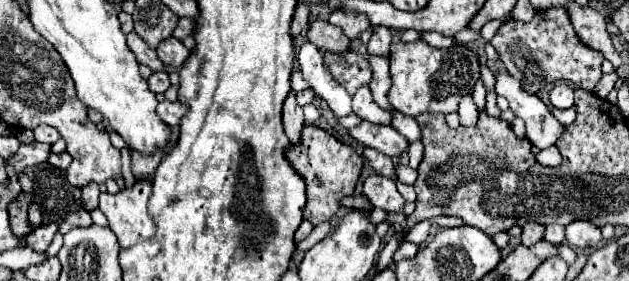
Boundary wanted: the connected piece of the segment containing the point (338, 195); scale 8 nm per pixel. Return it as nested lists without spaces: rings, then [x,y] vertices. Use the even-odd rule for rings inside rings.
[[[306,125],[302,129],[302,143],[290,145],[286,151],[288,161],[294,165],[296,171],[300,171],[302,179],[306,181],[306,195],[308,203],[304,207],[304,219],[312,221],[314,225],[322,221],[330,221],[334,215],[342,211],[340,199],[354,193],[356,181],[362,171],[362,157],[350,147],[334,139],[330,133],[316,125]]]

